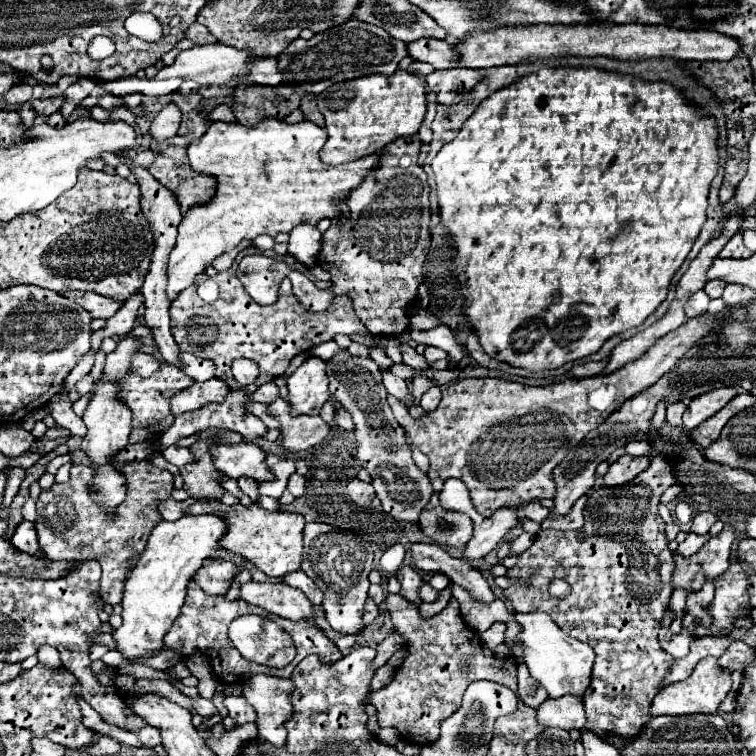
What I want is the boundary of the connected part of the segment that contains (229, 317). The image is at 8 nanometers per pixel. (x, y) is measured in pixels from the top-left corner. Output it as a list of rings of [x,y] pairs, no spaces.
[[[234,264],[228,270],[224,270],[222,276],[228,276],[228,282],[216,282],[220,286],[220,296],[216,302],[208,304],[198,296],[198,304],[196,304],[192,296],[186,296],[192,292],[184,292],[182,296],[176,298],[176,302],[172,302],[170,318],[172,318],[172,336],[176,338],[176,344],[180,346],[180,350],[214,360],[216,376],[222,378],[230,388],[240,388],[238,380],[232,376],[232,370],[230,370],[236,358],[250,358],[258,364],[260,376],[252,384],[252,390],[256,390],[256,386],[270,382],[276,376],[282,376],[296,354],[332,340],[334,334],[338,332],[348,334],[352,340],[370,346],[372,336],[354,314],[352,300],[346,296],[336,296],[330,308],[324,310],[322,314],[310,314],[294,298],[290,280],[284,278],[280,286],[278,304],[258,306],[242,290],[242,282],[236,276]]]

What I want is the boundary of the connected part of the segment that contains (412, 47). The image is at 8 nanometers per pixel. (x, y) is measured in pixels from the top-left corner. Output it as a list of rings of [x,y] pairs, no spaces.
[[[420,38],[408,44],[408,54],[414,60],[430,62],[438,70],[458,66],[458,44],[448,44],[446,40]]]

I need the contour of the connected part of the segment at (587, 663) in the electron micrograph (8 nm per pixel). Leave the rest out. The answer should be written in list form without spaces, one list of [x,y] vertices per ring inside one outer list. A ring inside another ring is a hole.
[[[544,612],[514,614],[514,618],[522,626],[522,634],[516,638],[516,642],[520,646],[514,648],[512,652],[524,658],[530,674],[546,688],[548,696],[560,698],[560,696],[572,694],[572,696],[580,698],[586,692],[586,688],[590,686],[592,666],[594,666],[594,650],[588,644],[564,634]]]

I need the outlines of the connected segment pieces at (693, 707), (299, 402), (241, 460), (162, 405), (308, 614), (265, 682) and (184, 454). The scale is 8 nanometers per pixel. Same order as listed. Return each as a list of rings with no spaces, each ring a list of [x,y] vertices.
[[[708,656],[708,658],[702,658],[694,672],[690,674],[690,678],[682,680],[682,682],[674,682],[670,686],[664,686],[654,702],[652,702],[652,708],[650,708],[650,716],[658,714],[668,714],[668,716],[680,716],[680,714],[694,714],[694,712],[700,712],[700,714],[716,714],[720,702],[726,698],[726,694],[730,692],[732,688],[732,680],[730,680],[730,672],[726,668],[720,668],[716,664],[716,658],[714,656]]]
[[[312,356],[288,378],[288,402],[292,414],[318,414],[330,398],[326,362]]]
[[[240,442],[236,446],[216,446],[212,450],[214,454],[214,464],[216,468],[226,474],[228,478],[240,478],[240,476],[250,476],[258,482],[274,480],[276,476],[266,464],[266,452],[252,444],[252,442]]]
[[[162,366],[156,374],[150,378],[142,378],[138,374],[128,374],[126,378],[120,380],[122,392],[120,398],[126,402],[126,406],[132,410],[132,434],[130,442],[156,442],[172,424],[174,416],[170,414],[170,396],[178,390],[184,390],[194,384],[190,376],[186,376],[180,368],[174,366]]]
[[[246,582],[240,588],[240,598],[262,606],[270,614],[288,618],[292,622],[314,622],[314,604],[302,594],[302,590],[296,590],[294,586],[286,586],[284,582],[272,584],[272,582]]]
[[[254,674],[242,684],[244,698],[254,706],[258,718],[258,736],[276,748],[286,744],[284,720],[292,714],[292,704],[288,700],[288,690],[294,684],[284,678],[274,678],[266,674]]]
[[[168,446],[164,450],[164,458],[174,464],[174,466],[182,466],[182,464],[188,464],[192,460],[190,456],[190,450],[188,448],[178,448],[178,446]]]

